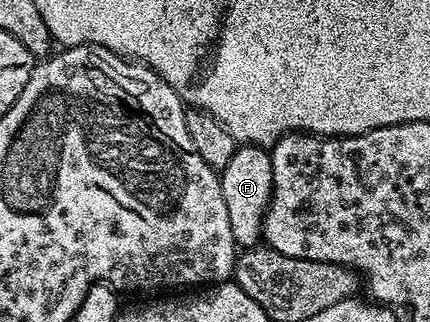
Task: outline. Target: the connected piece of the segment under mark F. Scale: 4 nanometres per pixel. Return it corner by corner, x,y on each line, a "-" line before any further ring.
241,145
231,155
231,163
220,170
223,203
227,203
227,219
231,219
231,235
237,240
238,246
253,247
262,240
265,213
273,198
273,158
268,148
259,145

